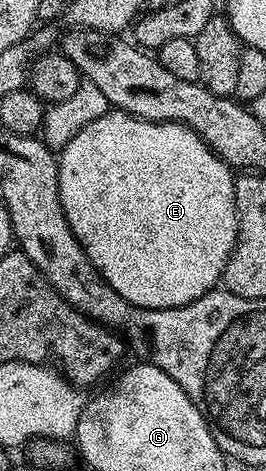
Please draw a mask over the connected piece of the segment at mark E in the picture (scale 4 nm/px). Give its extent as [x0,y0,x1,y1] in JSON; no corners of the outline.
[58,109,238,307]

